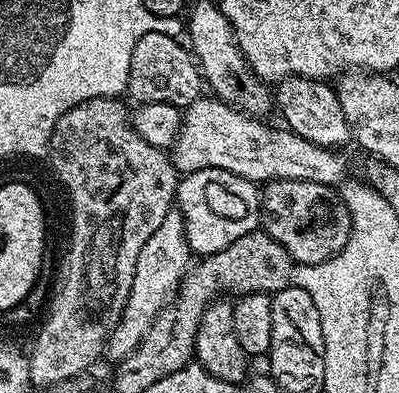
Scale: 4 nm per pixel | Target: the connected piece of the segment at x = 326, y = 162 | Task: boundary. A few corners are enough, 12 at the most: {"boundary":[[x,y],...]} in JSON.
{"boundary":[[217,97],[183,112],[183,174],[336,187],[339,152]]}

